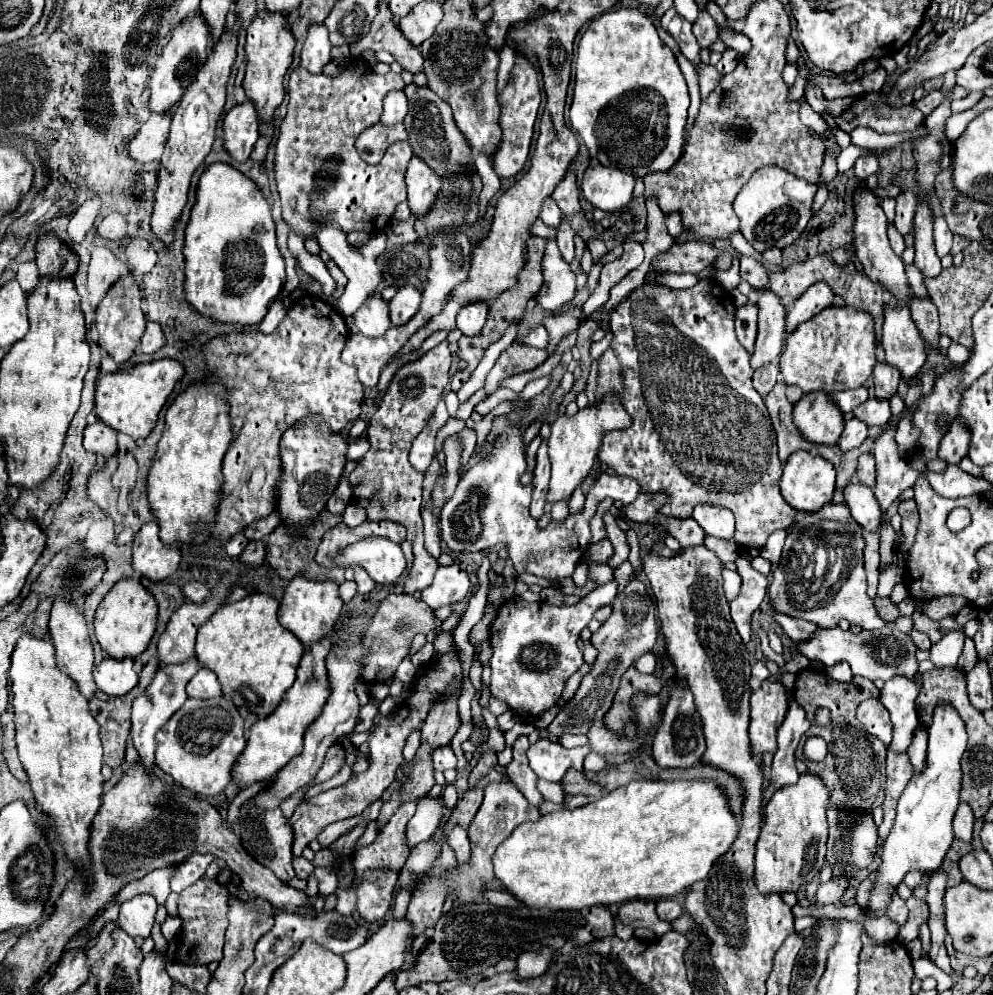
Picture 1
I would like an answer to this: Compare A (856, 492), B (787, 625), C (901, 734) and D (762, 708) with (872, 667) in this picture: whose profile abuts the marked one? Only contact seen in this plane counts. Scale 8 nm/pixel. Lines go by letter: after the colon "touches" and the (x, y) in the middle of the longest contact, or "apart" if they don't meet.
A: apart
B: touches (807, 637)
C: touches (904, 675)
D: apart

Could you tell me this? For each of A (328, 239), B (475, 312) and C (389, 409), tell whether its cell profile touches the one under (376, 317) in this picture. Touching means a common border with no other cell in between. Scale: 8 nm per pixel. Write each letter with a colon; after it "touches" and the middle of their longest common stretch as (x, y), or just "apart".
A: touches (363, 303)
B: apart
C: apart

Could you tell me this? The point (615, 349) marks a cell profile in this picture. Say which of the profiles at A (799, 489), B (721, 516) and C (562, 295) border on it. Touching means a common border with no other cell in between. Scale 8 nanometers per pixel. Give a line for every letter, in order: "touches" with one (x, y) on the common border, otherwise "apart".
A: touches (781, 493)
B: touches (715, 504)
C: apart

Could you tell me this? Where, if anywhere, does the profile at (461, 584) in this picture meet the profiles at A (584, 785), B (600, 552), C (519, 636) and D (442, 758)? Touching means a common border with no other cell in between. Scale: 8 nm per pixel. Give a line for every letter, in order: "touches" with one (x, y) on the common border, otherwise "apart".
A: apart
B: apart
C: apart
D: apart

